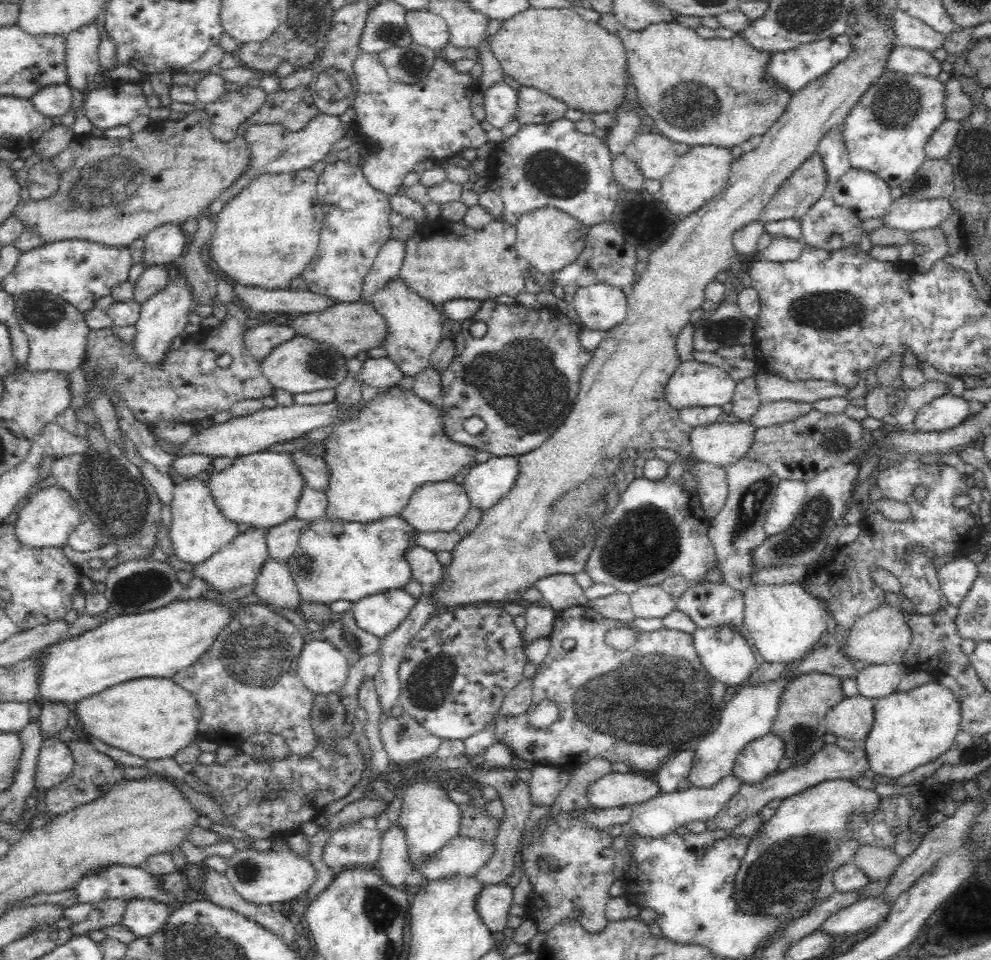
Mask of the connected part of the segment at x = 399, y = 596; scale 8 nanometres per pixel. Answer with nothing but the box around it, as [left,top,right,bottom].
[353,588,416,639]

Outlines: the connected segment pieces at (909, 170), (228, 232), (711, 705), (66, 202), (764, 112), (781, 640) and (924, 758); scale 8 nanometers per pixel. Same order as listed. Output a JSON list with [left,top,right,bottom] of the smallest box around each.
[[840,71,946,188],[207,169,324,290],[494,606,726,773],[12,84,319,246],[610,13,792,150],[743,582,827,664],[860,680,961,778]]

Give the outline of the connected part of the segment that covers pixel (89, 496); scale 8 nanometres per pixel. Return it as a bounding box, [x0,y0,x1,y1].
[50,449,162,563]

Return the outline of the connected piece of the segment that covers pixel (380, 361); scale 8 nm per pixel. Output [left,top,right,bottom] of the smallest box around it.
[361,356,403,390]

